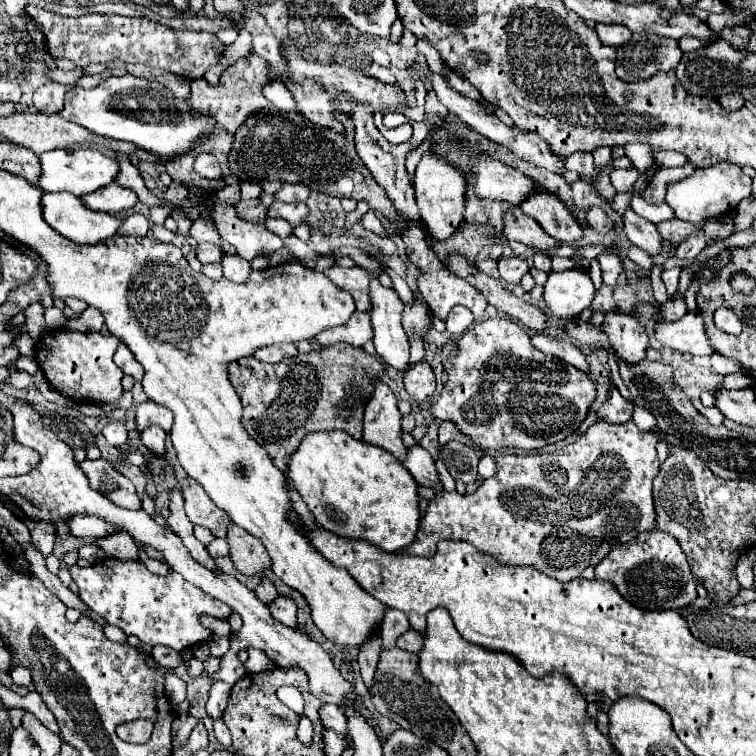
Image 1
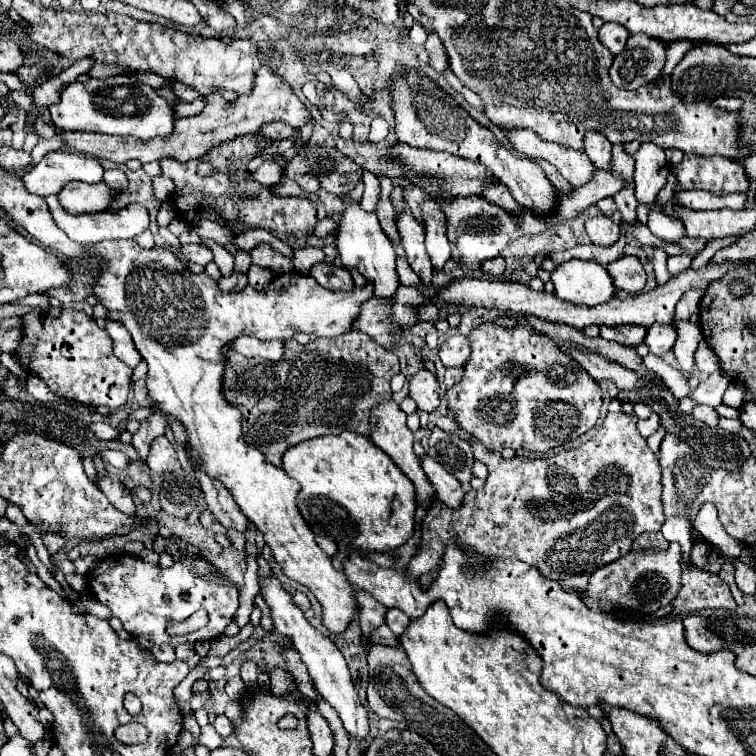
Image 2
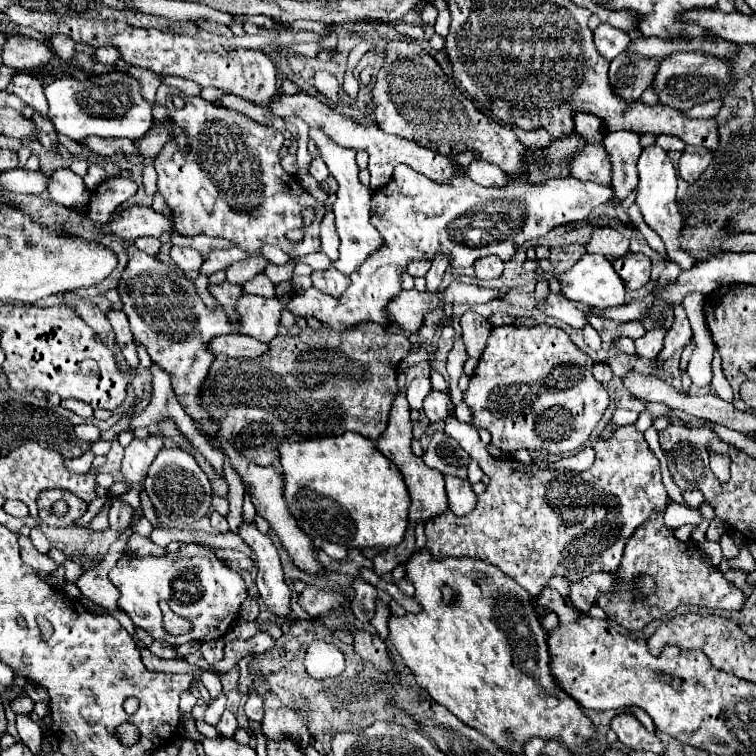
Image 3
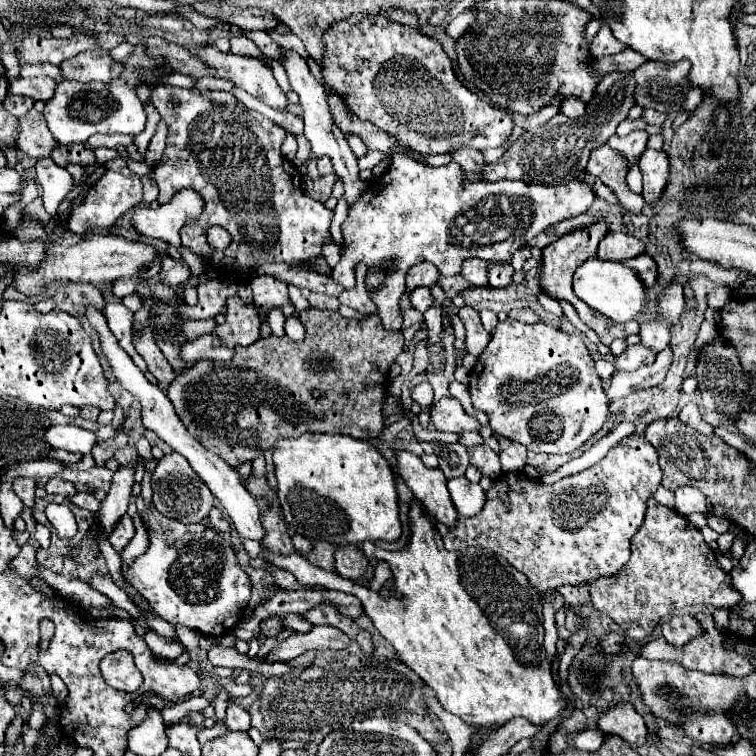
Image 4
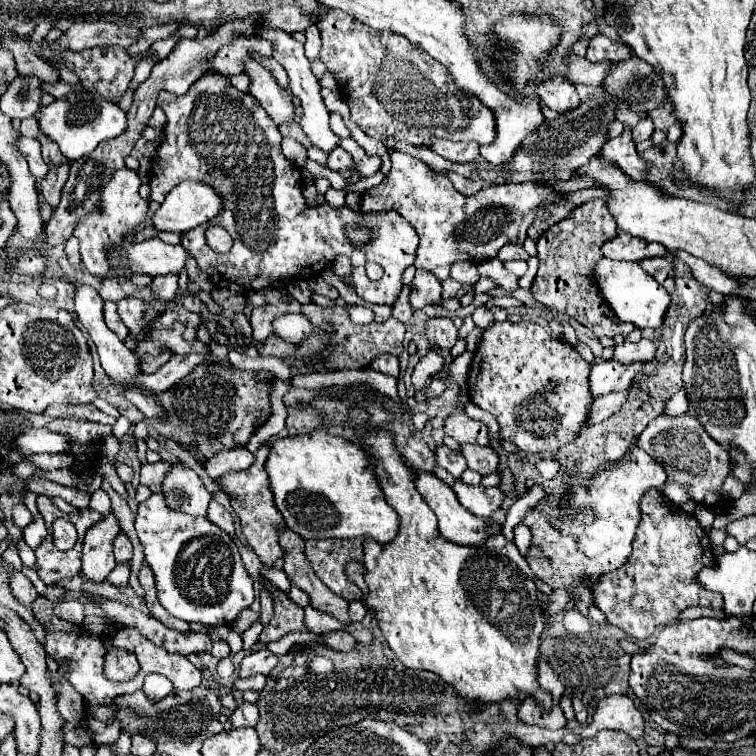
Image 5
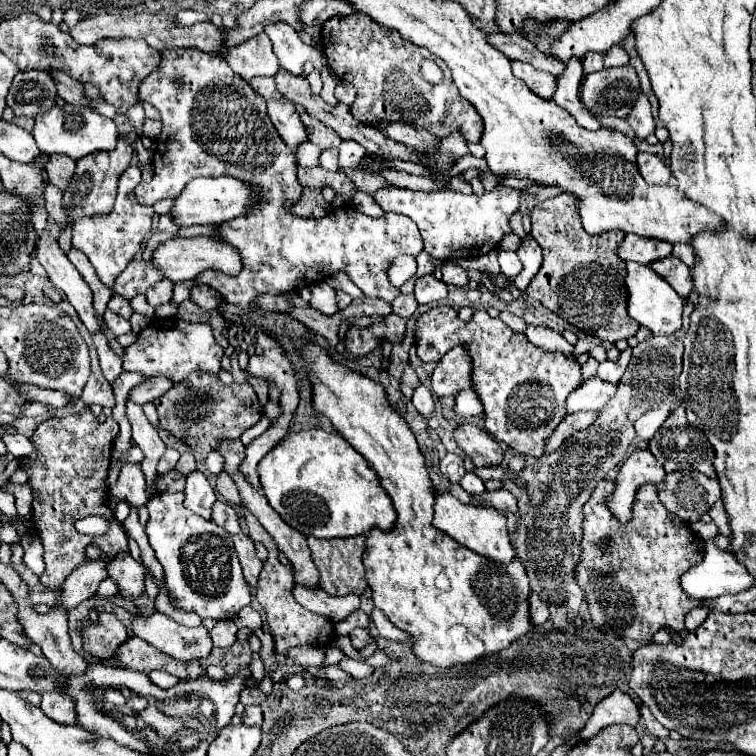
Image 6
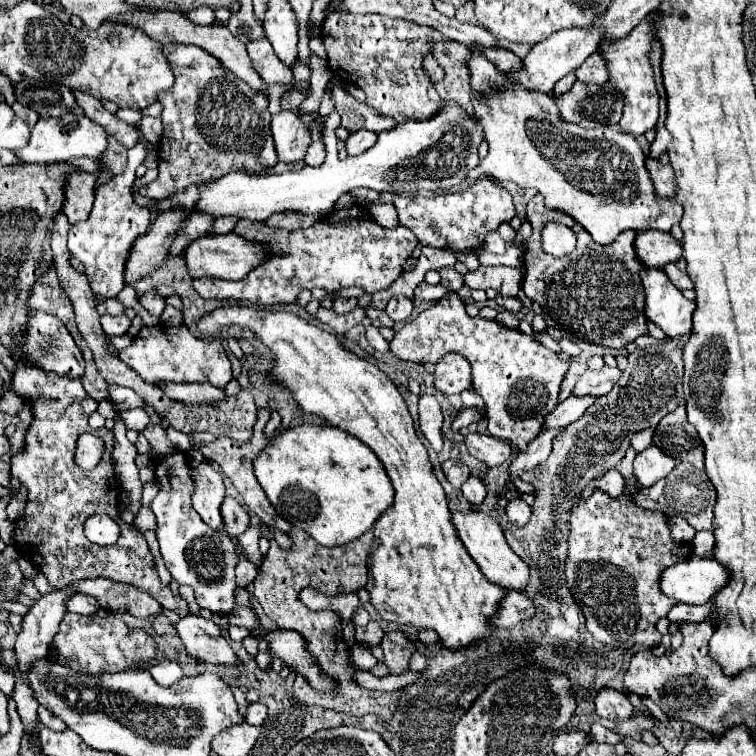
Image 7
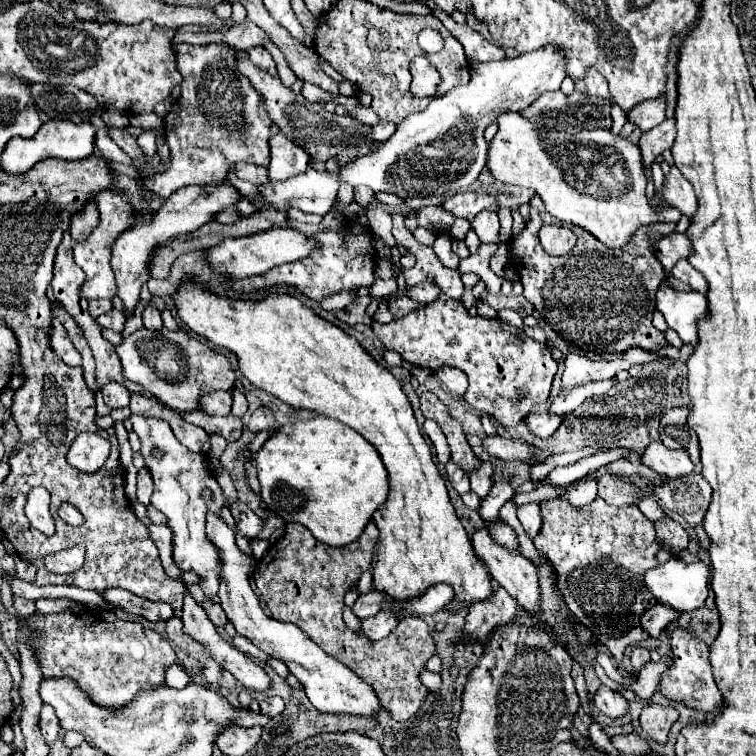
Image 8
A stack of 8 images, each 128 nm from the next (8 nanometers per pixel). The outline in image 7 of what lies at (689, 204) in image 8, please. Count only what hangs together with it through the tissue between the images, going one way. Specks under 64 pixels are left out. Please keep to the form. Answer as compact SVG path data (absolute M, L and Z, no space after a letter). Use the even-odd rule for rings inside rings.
M646 160L646 168L652 176L652 182L656 186L656 196L658 198L672 198L676 200L676 180L672 174L670 164L660 164L658 160Z

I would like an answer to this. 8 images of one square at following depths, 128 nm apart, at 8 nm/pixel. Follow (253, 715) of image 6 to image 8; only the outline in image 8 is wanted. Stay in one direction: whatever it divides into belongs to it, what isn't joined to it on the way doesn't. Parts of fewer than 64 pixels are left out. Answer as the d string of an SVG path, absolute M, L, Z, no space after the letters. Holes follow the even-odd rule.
M272 696L272 698L264 698L260 700L260 712L266 716L278 716L284 712L284 700L280 696Z

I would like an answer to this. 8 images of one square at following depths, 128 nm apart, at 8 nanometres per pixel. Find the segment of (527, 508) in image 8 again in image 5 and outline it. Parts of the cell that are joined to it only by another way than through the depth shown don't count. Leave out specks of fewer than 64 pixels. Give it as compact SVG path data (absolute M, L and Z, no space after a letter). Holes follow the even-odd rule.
M456 480L454 492L466 510L484 518L490 518L498 508L502 508L502 502L506 500L506 492L500 486L496 488L484 488L482 484L468 486L462 480Z

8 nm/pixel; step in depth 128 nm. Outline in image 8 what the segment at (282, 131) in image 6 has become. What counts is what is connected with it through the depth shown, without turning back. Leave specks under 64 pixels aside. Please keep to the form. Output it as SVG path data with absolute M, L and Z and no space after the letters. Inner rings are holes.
M280 132L274 138L270 138L270 146L272 162L268 166L268 182L284 182L292 178L292 174L302 174L312 166L308 154Z

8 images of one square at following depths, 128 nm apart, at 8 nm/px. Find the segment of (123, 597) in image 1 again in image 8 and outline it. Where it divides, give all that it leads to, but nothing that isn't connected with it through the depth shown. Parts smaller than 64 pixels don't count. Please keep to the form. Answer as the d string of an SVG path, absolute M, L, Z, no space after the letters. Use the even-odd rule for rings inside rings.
M132 414L130 422L134 426L134 432L142 440L142 456L146 462L146 468L152 474L154 480L154 494L152 494L152 506L158 508L168 516L168 526L174 532L174 560L180 566L180 570L192 570L204 578L202 590L206 596L210 596L212 602L218 602L216 590L218 590L218 574L220 574L220 562L218 562L218 552L214 544L206 538L206 514L214 512L220 514L224 506L224 492L216 478L210 472L210 458L206 454L196 454L190 452L186 446L178 442L178 438L172 434L172 428L168 422L158 420L158 418L148 418L142 414ZM152 448L160 448L164 452L162 460L152 458ZM202 488L210 488L214 492L214 500L206 504L200 498Z

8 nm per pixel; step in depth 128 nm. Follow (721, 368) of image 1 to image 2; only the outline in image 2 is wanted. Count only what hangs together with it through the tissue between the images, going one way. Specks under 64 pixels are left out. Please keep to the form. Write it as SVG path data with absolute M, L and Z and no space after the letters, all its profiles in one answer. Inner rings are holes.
M702 340L696 354L694 354L694 364L696 364L696 370L702 374L702 376L710 376L712 372L720 370L720 364L718 364L718 358L716 354L712 354L712 348Z

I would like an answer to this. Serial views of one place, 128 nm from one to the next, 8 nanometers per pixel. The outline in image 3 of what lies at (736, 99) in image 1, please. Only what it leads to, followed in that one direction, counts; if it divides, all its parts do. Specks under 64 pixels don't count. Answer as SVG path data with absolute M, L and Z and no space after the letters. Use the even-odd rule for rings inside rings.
M710 100L710 102L704 102L700 104L700 106L694 106L688 112L686 112L686 116L690 116L690 118L714 118L714 114L718 112L718 106L720 102L716 102L716 100Z

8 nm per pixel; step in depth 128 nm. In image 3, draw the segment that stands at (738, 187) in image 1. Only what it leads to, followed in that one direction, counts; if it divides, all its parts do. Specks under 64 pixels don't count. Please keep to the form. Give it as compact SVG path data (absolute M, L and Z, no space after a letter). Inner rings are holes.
M686 146L680 158L680 166L678 166L680 176L686 182L694 182L706 170L710 158L712 158L710 150L706 150L704 146Z

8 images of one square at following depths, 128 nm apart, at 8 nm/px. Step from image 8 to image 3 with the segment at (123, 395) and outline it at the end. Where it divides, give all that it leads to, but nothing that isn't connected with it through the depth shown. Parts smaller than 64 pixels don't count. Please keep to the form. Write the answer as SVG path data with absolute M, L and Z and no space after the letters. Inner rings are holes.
M228 334L228 336L216 336L210 344L208 344L208 352L212 354L224 354L230 358L256 358L260 354L264 354L268 350L268 344L252 338L252 336L236 336L236 334Z

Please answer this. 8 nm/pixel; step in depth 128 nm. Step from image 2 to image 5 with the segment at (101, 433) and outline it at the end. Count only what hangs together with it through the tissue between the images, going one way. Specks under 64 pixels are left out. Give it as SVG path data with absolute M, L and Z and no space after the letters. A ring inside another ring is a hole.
M32 428L26 434L20 434L14 440L14 446L18 448L18 452L30 456L42 452L64 452L68 448L68 440L46 428Z

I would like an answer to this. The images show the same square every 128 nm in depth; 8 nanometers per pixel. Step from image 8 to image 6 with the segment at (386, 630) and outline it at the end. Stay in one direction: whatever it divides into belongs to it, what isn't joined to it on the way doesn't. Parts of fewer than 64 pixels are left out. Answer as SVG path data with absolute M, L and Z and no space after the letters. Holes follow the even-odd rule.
M354 628L348 636L350 636L352 646L354 646L356 650L362 650L366 644L374 642L374 636L370 634L370 630L368 630L368 628Z

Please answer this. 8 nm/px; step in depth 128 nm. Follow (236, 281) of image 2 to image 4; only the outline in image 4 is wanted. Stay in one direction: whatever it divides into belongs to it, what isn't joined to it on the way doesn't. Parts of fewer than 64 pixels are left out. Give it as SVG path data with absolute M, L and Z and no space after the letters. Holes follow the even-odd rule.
M230 296L226 300L226 322L218 324L214 334L222 338L224 346L248 346L260 338L260 318L252 304L244 304L240 296Z

